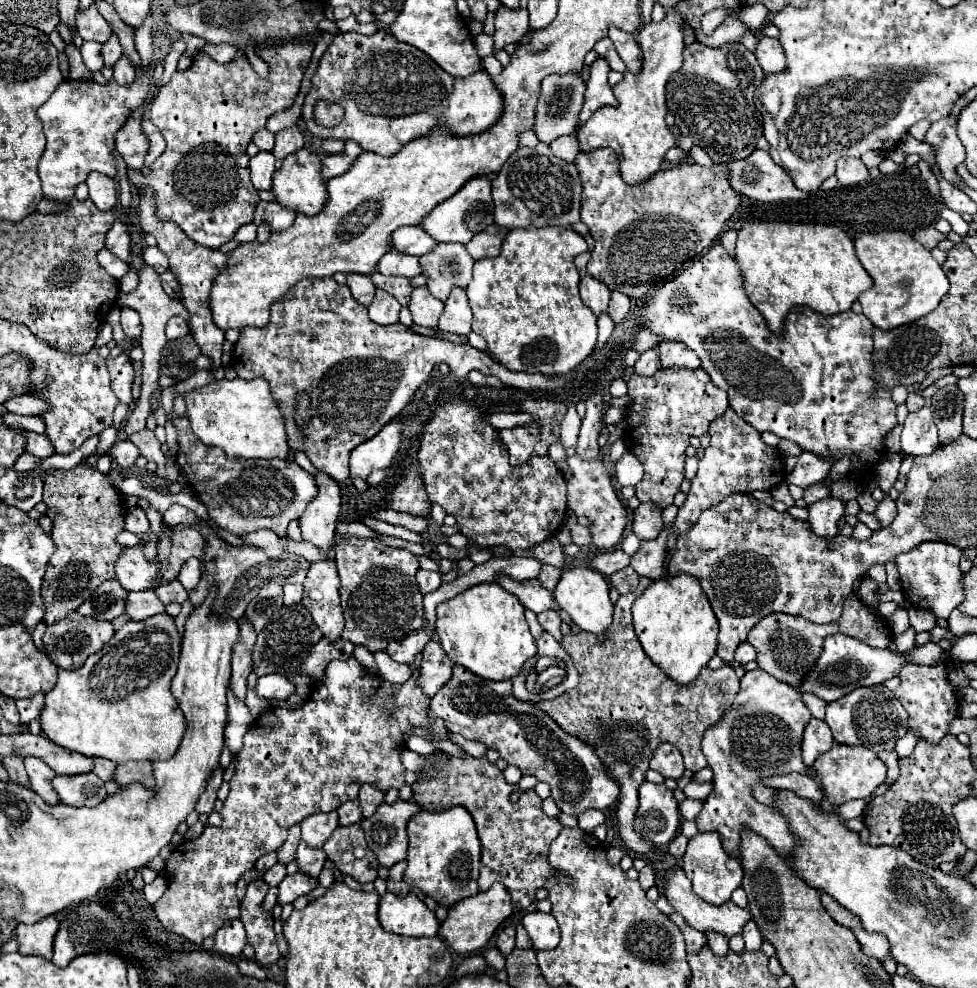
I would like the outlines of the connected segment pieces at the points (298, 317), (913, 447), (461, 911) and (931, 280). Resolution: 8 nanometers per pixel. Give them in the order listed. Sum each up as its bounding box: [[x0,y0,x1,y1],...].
[[232,278,568,482],[902,406,940,456],[438,882,512,954],[854,232,950,330]]

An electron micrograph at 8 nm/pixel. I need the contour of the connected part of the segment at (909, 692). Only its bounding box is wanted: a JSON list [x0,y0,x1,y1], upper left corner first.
[894,660,960,744]

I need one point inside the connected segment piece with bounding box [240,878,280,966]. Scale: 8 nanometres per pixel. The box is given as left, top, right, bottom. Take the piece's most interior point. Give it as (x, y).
(258, 923)

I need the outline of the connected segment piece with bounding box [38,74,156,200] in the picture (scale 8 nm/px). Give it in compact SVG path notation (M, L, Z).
M140 74L132 84L122 86L114 78L106 84L98 84L94 80L64 80L50 100L40 106L38 118L44 122L44 134L46 134L46 150L40 158L40 180L42 180L42 190L44 196L50 200L70 200L74 196L74 188L82 182L86 182L90 172L100 172L100 174L110 174L110 178L116 176L116 160L114 160L114 146L116 146L116 132L126 124L130 114L140 108L156 78L150 74Z

